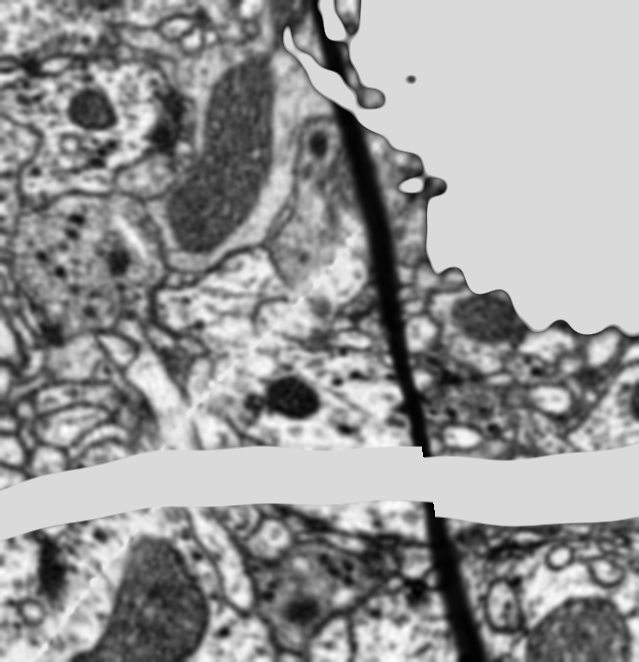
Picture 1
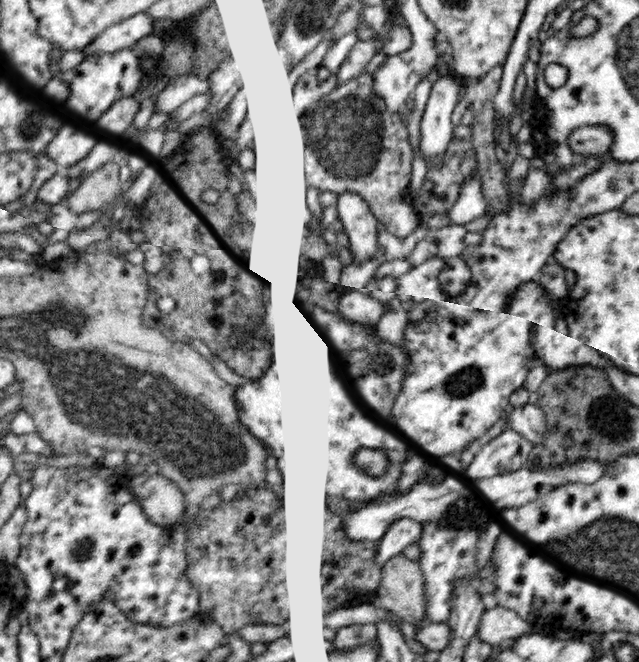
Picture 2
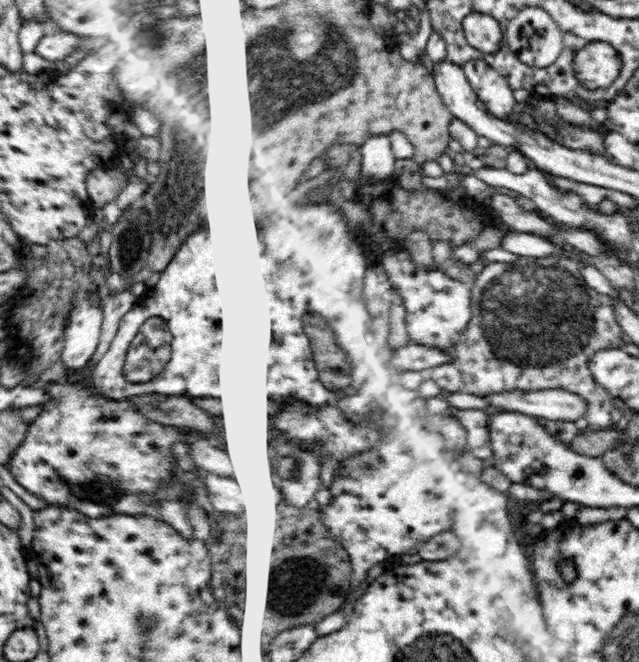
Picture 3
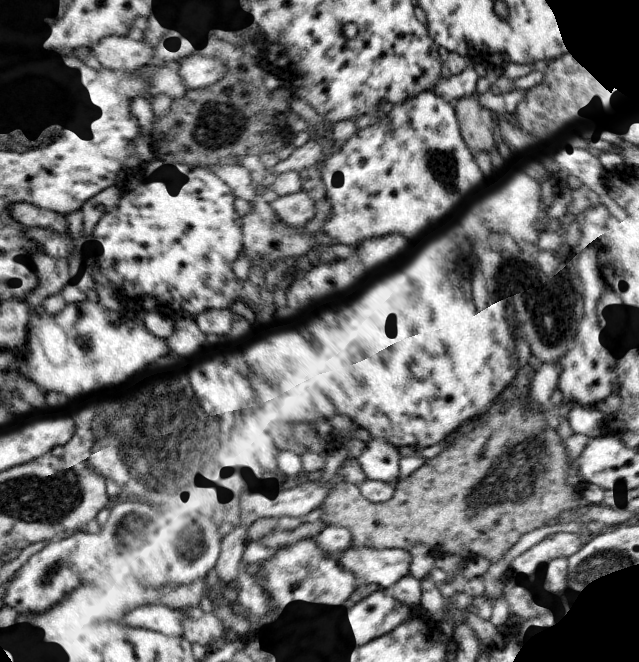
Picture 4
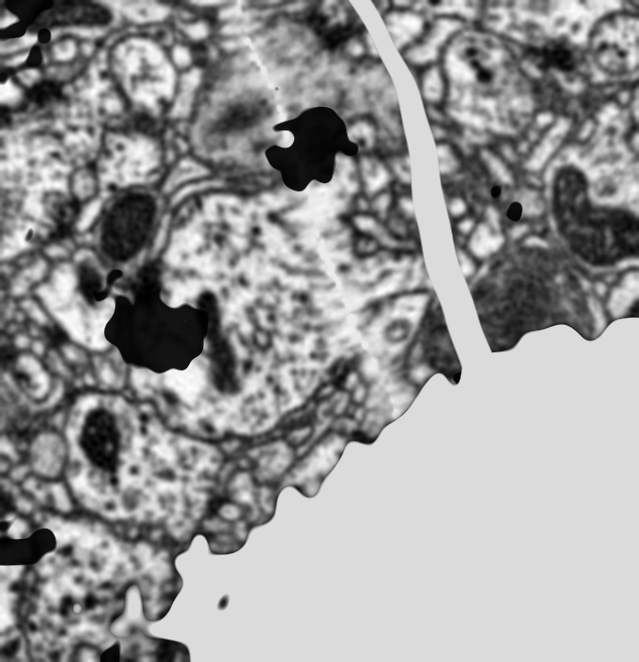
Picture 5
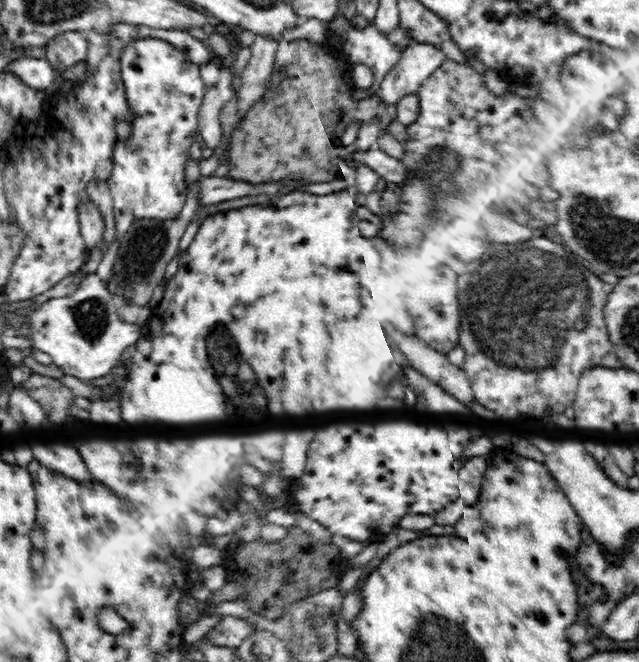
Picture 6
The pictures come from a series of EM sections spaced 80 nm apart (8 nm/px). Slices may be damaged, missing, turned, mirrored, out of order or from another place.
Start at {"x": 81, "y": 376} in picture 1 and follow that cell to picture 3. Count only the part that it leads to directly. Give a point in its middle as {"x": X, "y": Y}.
{"x": 1, "y": 435}

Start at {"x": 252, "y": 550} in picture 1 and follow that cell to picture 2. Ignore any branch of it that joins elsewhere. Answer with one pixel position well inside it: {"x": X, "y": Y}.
{"x": 529, "y": 419}

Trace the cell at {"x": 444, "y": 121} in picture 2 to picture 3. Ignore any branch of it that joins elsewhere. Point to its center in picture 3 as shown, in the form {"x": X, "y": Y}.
{"x": 560, "y": 404}

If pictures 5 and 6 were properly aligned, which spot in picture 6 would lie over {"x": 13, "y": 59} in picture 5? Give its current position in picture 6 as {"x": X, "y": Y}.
{"x": 25, "y": 54}

